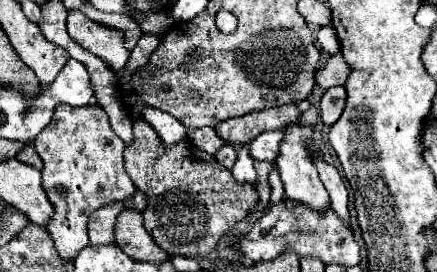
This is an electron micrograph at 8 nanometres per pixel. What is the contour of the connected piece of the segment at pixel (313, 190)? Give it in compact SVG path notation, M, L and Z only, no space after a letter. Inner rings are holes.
M299 121L295 125L291 125L291 129L285 129L285 141L281 145L281 153L279 153L279 159L275 163L279 167L279 175L281 175L281 181L285 187L285 197L305 205L307 209L311 209L315 213L323 213L329 209L331 201L329 201L329 195L327 195L319 175L317 175L313 161L309 159L309 153L307 153L307 139L311 135L313 135L313 131L303 127Z

